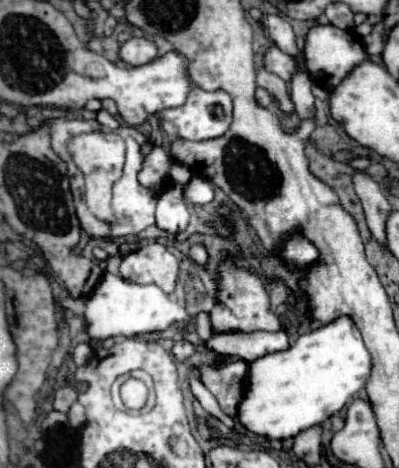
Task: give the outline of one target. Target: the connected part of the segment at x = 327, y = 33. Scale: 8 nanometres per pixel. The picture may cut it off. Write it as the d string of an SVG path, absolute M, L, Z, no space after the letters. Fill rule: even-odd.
M334 25L312 27L310 33L306 35L304 55L306 55L306 65L310 71L310 77L328 91L332 91L350 73L350 67L356 67L360 61L366 59L366 51L364 51L360 37L356 33L342 31Z

